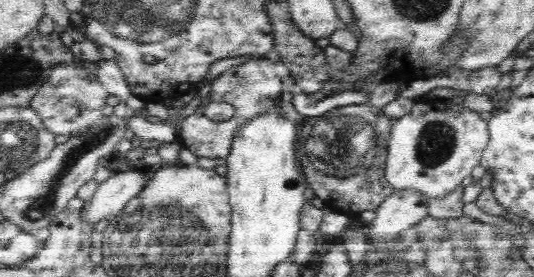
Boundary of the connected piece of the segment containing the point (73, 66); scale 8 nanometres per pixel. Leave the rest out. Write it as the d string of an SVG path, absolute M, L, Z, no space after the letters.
M77 60L71 63L57 63L50 70L47 80L32 96L30 107L40 116L44 127L53 134L73 135L91 126L103 116L105 100L109 91L97 80L96 75L83 68Z

